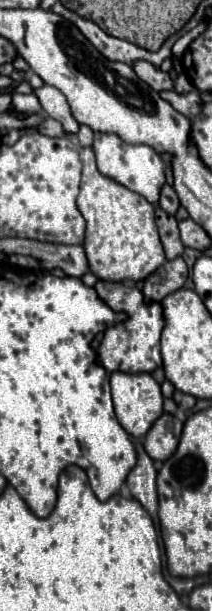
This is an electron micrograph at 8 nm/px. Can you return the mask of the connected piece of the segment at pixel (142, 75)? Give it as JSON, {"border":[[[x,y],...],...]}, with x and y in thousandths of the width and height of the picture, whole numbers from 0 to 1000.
{"border":[[[627,100],[627,116],[646,119],[656,129],[675,129],[703,142],[722,142],[731,149],[769,149],[769,146],[816,146],[816,133],[797,126],[797,119],[759,116],[750,110],[712,106],[703,100]]]}

